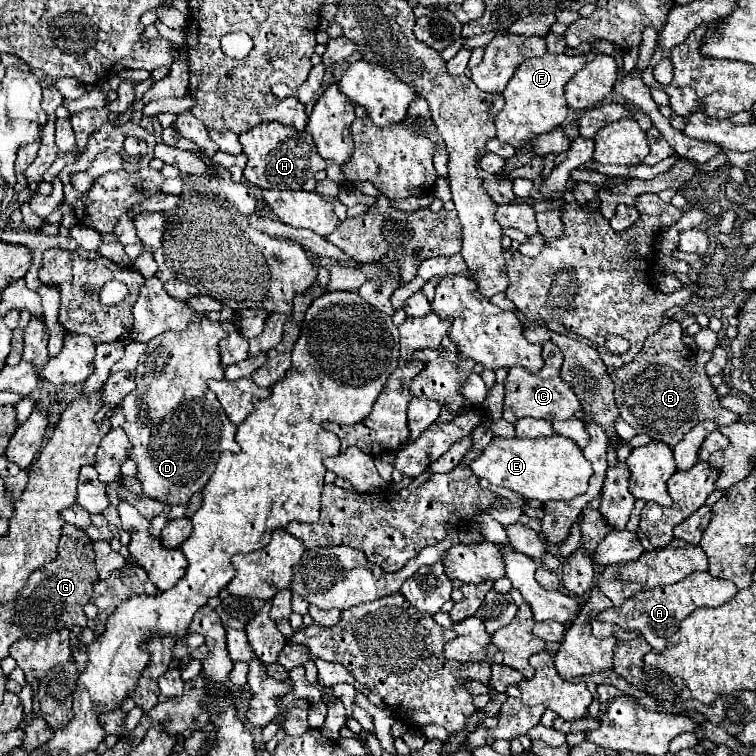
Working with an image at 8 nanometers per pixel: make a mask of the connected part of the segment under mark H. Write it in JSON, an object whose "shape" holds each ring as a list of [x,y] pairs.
{"shape":[[[276,120],[258,124],[250,132],[240,134],[240,142],[248,158],[244,178],[262,190],[296,190],[304,186],[308,178],[314,178],[318,170],[326,168],[326,162],[316,152],[314,140],[308,132],[296,132],[296,128],[288,128]]]}

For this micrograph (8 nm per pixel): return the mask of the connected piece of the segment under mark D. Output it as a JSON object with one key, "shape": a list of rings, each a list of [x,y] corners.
{"shape":[[[204,320],[200,324],[188,324],[188,328],[182,332],[164,332],[160,336],[154,336],[138,360],[136,390],[124,398],[120,408],[126,416],[124,432],[132,444],[128,456],[136,462],[136,478],[140,480],[144,494],[152,500],[168,506],[188,504],[192,494],[206,486],[212,462],[218,462],[218,456],[224,450],[238,450],[238,444],[234,440],[236,426],[228,420],[216,394],[206,384],[210,378],[224,378],[218,350],[218,342],[224,336],[226,332],[218,322]]]}

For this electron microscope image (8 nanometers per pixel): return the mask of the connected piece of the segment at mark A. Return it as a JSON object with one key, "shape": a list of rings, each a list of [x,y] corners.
{"shape":[[[694,572],[692,576],[676,582],[676,584],[670,584],[670,586],[656,586],[652,590],[644,590],[644,592],[638,592],[636,596],[628,598],[622,606],[612,606],[604,612],[600,612],[596,618],[600,622],[614,622],[618,624],[620,628],[624,630],[630,630],[630,632],[640,632],[646,642],[654,648],[654,650],[664,650],[668,640],[676,634],[680,622],[690,616],[696,608],[700,606],[720,606],[724,602],[728,602],[732,596],[736,596],[738,588],[728,582],[728,580],[720,580],[720,578],[714,578],[710,576],[708,572]]]}

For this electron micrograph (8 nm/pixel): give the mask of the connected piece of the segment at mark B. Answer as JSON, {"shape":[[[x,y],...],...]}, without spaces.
{"shape":[[[668,320],[656,334],[652,334],[646,340],[644,348],[636,354],[636,358],[620,370],[620,374],[618,374],[620,378],[622,376],[624,378],[636,378],[636,380],[628,380],[628,384],[614,384],[614,396],[616,396],[618,410],[620,410],[620,418],[630,424],[628,426],[622,420],[616,424],[616,432],[620,432],[620,438],[624,442],[630,444],[630,440],[636,436],[636,432],[644,432],[654,440],[662,440],[662,442],[674,446],[700,420],[708,418],[708,420],[714,420],[718,426],[728,426],[728,424],[734,424],[738,420],[738,414],[720,406],[718,394],[716,394],[714,386],[710,384],[710,378],[708,378],[704,366],[698,364],[694,360],[694,352],[682,344],[682,336],[684,336],[684,330],[682,330],[680,322]]]}

